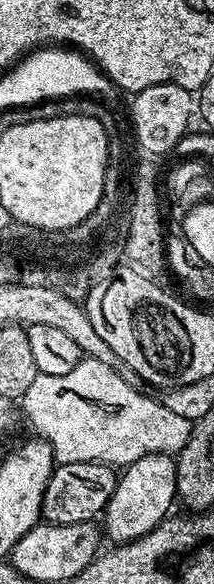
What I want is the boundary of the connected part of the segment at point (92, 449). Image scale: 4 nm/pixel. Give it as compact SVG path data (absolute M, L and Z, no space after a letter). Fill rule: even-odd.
M87 357L69 375L39 373L29 383L29 391L21 398L22 412L27 412L36 434L49 442L58 464L97 461L126 467L150 453L179 455L186 445L188 448L193 422L169 411L162 400L154 401L134 389L121 374L119 369Z

